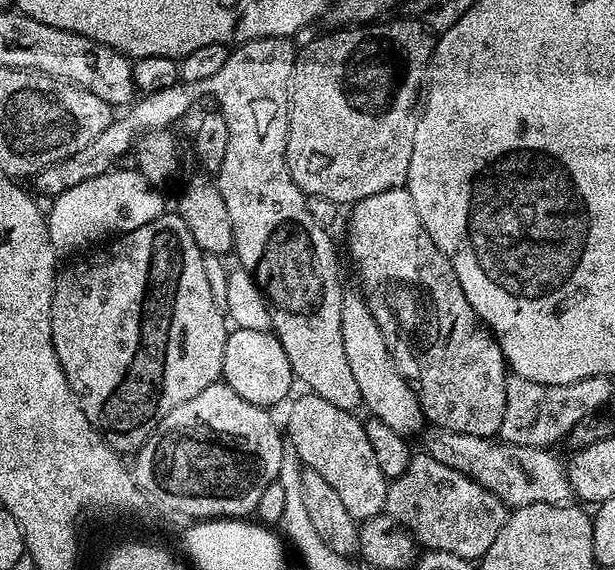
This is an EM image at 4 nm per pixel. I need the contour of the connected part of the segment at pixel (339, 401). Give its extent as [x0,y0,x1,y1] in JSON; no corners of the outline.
[34,37,362,412]

